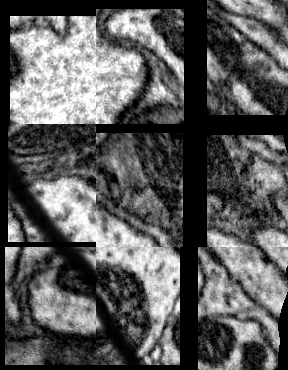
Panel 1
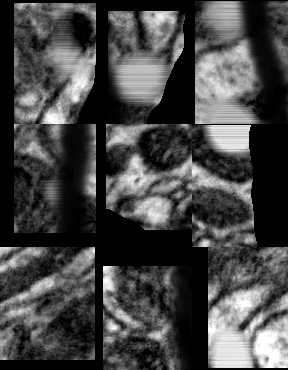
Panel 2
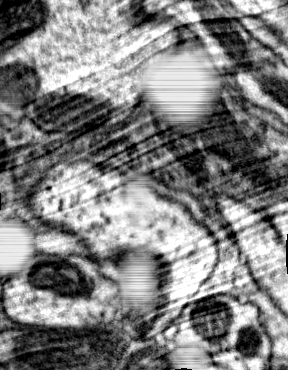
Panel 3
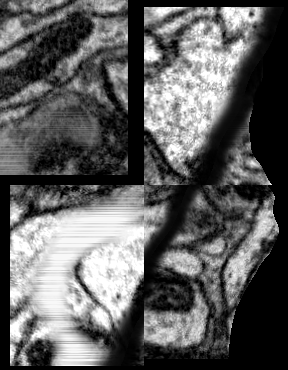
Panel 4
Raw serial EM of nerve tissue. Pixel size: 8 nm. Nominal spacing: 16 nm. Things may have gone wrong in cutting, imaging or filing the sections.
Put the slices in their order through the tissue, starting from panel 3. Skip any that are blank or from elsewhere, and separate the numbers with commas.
3, 1, 2, 4

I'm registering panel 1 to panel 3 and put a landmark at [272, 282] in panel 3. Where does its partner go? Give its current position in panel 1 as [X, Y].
[269, 298]

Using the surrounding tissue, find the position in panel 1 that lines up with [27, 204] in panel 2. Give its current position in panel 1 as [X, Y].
[173, 163]

